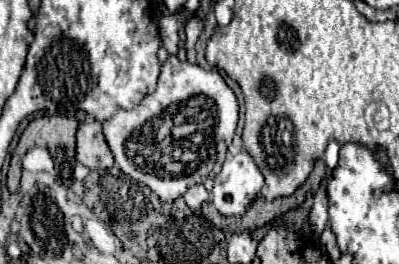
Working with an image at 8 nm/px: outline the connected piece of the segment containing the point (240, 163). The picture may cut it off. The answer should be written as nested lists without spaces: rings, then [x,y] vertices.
[[[220,70],[220,74],[224,77],[229,87],[234,91],[239,102],[240,111],[235,136],[231,145],[227,149],[223,169],[221,169],[221,173],[215,177],[215,187],[213,187],[213,191],[211,191],[211,201],[213,201],[213,205],[219,209],[221,215],[243,215],[245,209],[251,205],[251,201],[259,195],[259,191],[261,191],[261,187],[263,187],[263,173],[261,173],[261,169],[255,165],[253,157],[247,153],[243,146],[242,132],[245,123],[243,93],[239,85],[225,75],[223,70]]]

